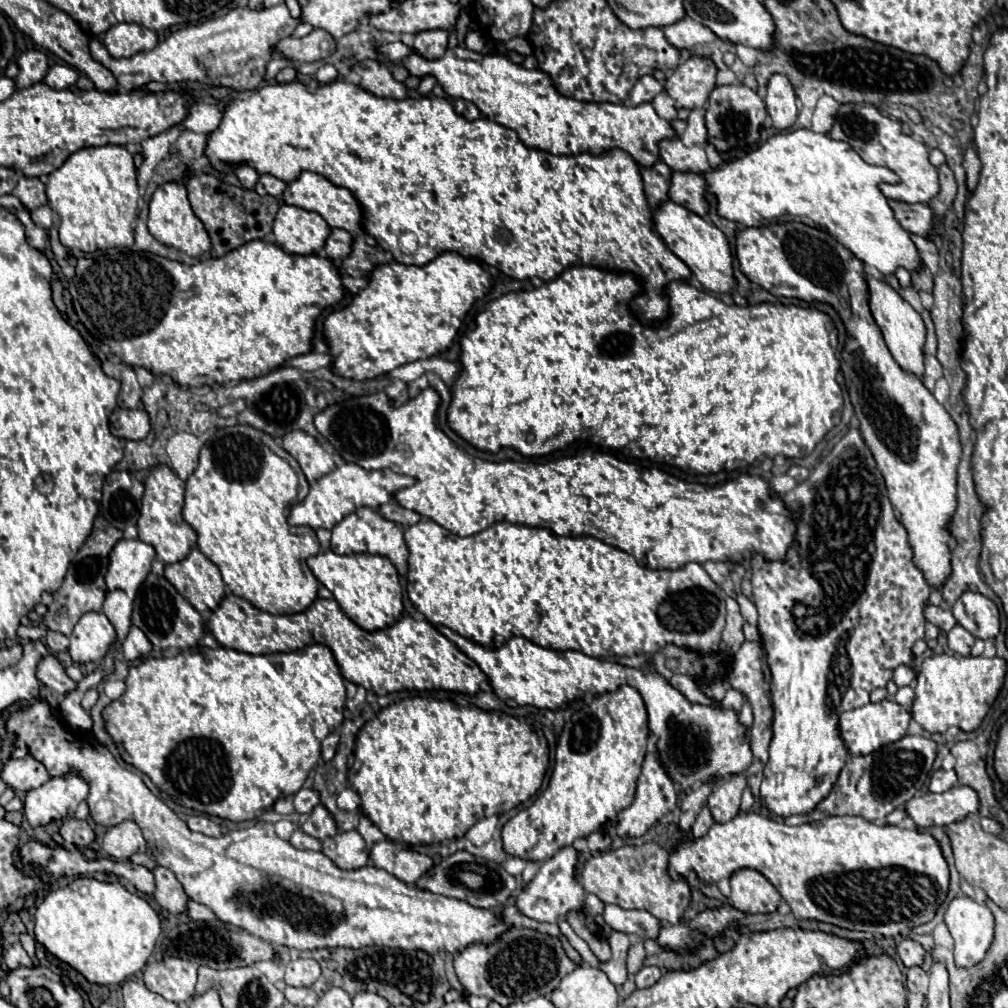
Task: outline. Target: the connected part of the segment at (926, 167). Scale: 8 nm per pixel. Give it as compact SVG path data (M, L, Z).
M842 103L834 119L834 125L828 131L828 137L846 141L866 163L888 167L900 177L900 181L894 185L882 183L880 191L884 193L884 197L904 203L928 203L932 197L936 197L938 171L928 161L928 147L912 135L906 135L902 131L900 121L892 121L890 117L882 115L874 105Z

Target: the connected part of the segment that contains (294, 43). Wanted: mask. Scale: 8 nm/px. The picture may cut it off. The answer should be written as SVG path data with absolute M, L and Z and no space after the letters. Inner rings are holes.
M314 29L302 39L286 37L278 41L274 47L274 53L294 63L312 63L312 61L326 59L334 51L334 47L336 47L336 41L324 29ZM324 43L330 43L330 49L324 49Z

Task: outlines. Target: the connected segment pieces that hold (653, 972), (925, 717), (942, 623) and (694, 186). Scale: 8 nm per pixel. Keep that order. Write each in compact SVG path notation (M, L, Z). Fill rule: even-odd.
M642 967L642 969L636 973L636 985L638 985L640 989L652 987L658 979L660 979L660 969L658 969L658 967Z
M932 655L924 659L916 677L912 719L920 723L930 735L944 733L948 727L960 727L962 731L974 731L988 707L994 703L1006 673L1006 661L998 657L962 657L962 655Z
M926 603L926 607L924 607L924 615L926 615L926 621L930 621L932 625L936 625L938 629L944 629L944 631L950 631L956 625L956 619L952 617L950 611L944 611L930 603Z
M672 171L668 197L674 203L684 205L686 209L692 209L692 213L696 213L696 215L706 215L706 211L708 211L708 207L706 207L706 185L704 185L702 175L696 175L690 171L686 171L686 173Z

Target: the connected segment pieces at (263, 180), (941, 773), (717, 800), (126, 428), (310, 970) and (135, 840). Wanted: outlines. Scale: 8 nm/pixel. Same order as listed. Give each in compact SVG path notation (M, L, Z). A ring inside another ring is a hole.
M268 173L260 175L260 179L258 179L258 183L256 183L256 193L260 193L260 195L280 197L284 189L286 189L286 183L280 181L280 179L276 179L274 175L268 175Z
M938 769L938 771L934 771L934 775L932 775L932 779L930 779L930 787L928 787L928 789L930 789L932 793L944 793L944 791L952 789L956 783L958 783L958 777L956 777L956 773L954 773L954 771Z
M728 775L718 781L712 795L708 797L708 807L712 811L714 821L730 821L740 811L740 797L746 787L746 777Z
M116 409L110 415L110 431L122 439L144 439L150 431L148 413L144 409Z
M296 959L286 967L284 981L292 987L310 987L320 977L320 965L314 959Z
M122 821L106 829L102 847L114 859L128 859L132 853L144 853L146 841L142 837L140 827L134 821Z

